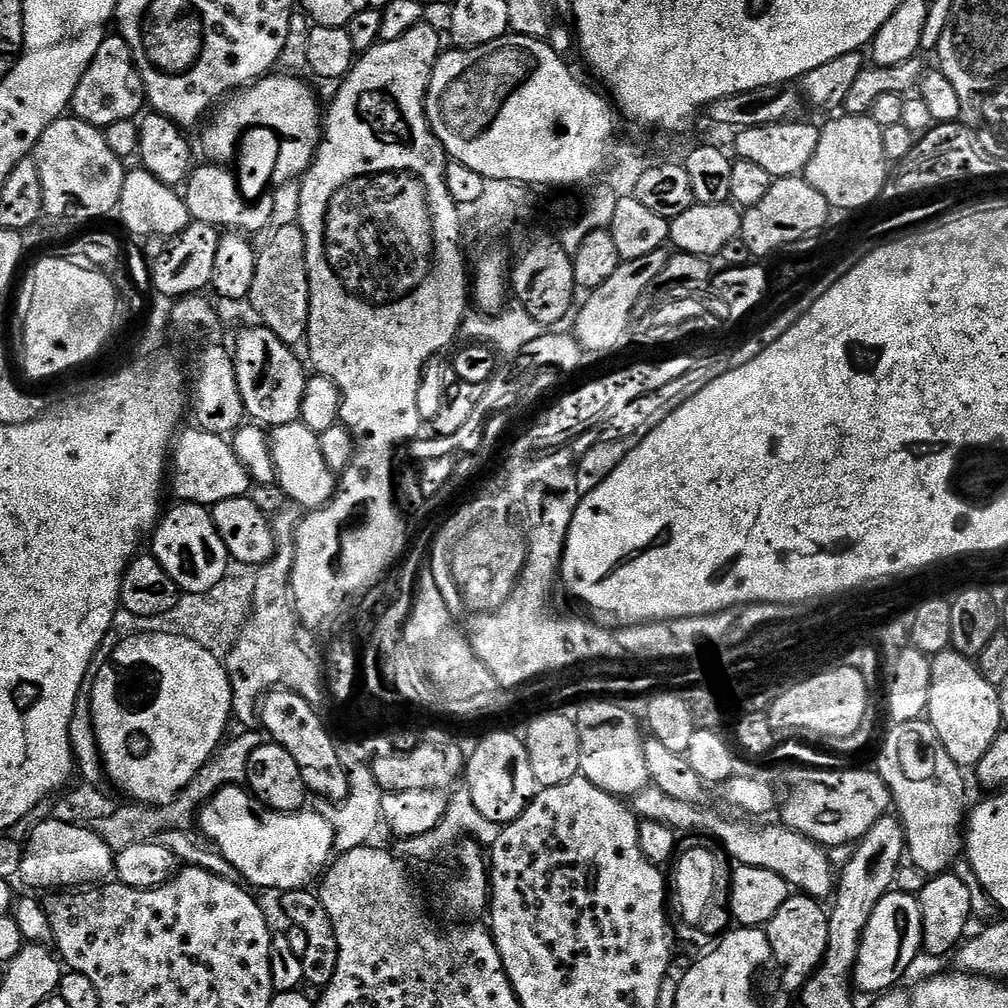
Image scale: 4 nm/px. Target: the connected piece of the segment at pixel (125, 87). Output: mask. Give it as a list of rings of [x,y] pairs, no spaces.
[[[119,34],[105,35],[102,46],[98,46],[98,54],[94,54],[86,74],[82,74],[74,90],[70,105],[71,115],[103,130],[114,122],[135,121],[136,115],[143,108],[146,108],[144,83],[136,68],[130,46]]]

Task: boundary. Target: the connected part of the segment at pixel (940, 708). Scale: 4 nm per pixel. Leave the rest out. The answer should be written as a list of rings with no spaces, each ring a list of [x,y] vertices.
[[[940,652],[931,657],[931,662],[930,698],[926,719],[934,726],[934,730],[938,730],[938,738],[942,746],[946,746],[946,754],[954,758],[956,765],[965,770],[975,769],[976,764],[982,762],[982,754],[990,750],[994,738],[998,738],[1002,730],[1002,710],[998,710],[999,687],[986,682],[986,678],[982,678],[982,674],[976,669],[975,663],[960,652]]]

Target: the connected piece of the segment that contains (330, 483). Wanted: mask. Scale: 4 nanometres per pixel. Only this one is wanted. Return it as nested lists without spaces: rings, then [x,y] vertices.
[[[295,420],[286,426],[271,429],[270,439],[276,478],[285,497],[289,501],[300,504],[305,510],[328,504],[336,493],[338,476],[330,470],[330,466],[326,466],[326,458],[322,458],[319,435],[314,430],[310,430],[310,426]]]

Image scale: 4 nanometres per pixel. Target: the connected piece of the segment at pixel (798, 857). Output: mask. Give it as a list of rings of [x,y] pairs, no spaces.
[[[649,786],[631,797],[630,807],[641,821],[658,822],[680,834],[701,832],[704,836],[713,836],[719,847],[723,848],[737,865],[770,870],[781,876],[793,889],[814,900],[824,902],[835,893],[838,876],[834,868],[832,872],[832,860],[828,857],[831,855],[821,845],[794,830],[783,826],[751,828],[748,824],[739,824],[736,820],[727,820],[726,817],[711,812],[708,806],[678,802],[678,798],[670,798],[666,790],[658,790],[654,786]]]

